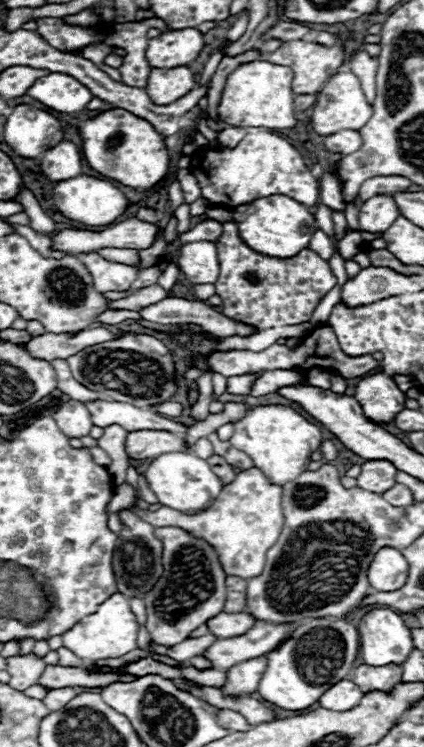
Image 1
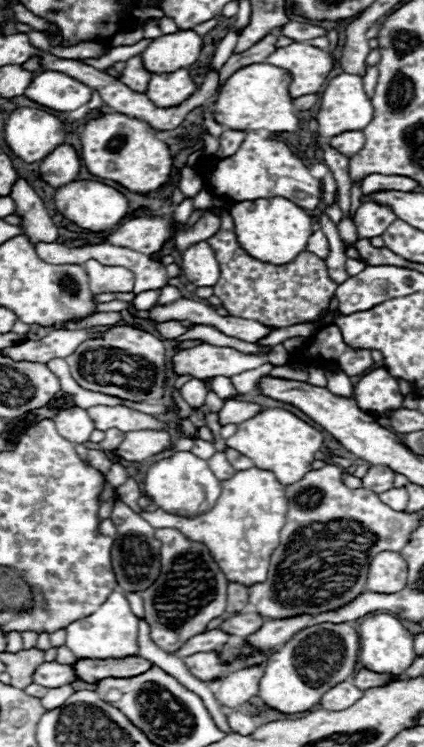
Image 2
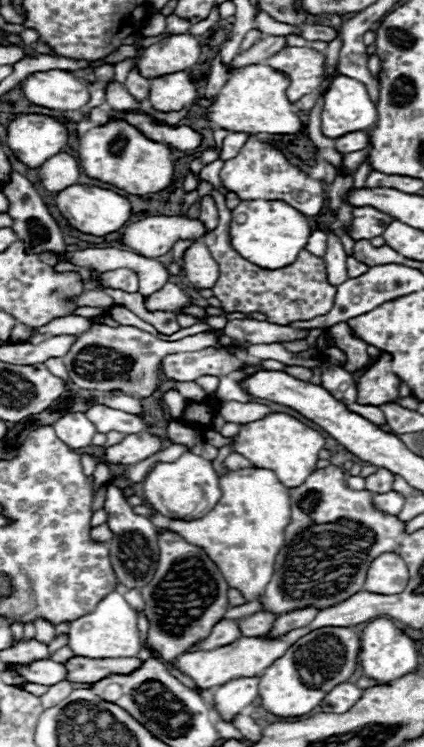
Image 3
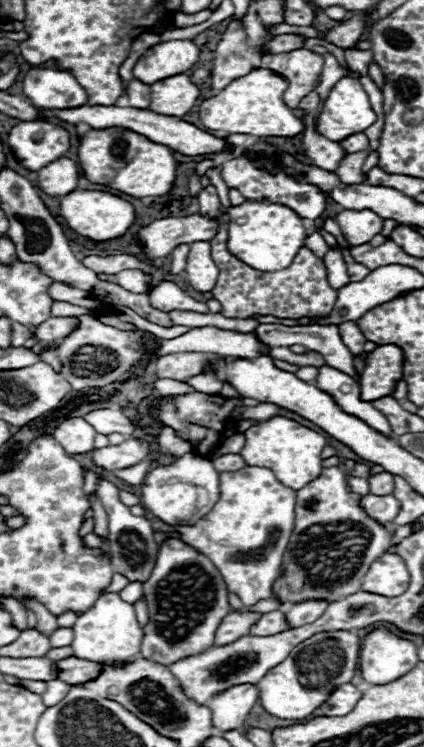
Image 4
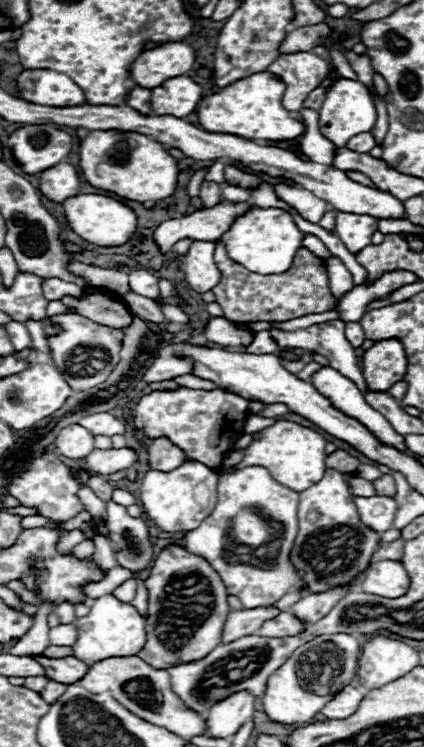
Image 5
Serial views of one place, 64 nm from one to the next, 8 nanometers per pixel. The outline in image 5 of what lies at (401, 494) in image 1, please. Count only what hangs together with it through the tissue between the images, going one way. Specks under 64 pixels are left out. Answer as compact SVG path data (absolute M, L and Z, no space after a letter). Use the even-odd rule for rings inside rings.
M356 496L356 508L360 514L362 524L366 524L370 530L382 534L392 528L398 504L394 498L388 496L372 496L372 498L360 498Z

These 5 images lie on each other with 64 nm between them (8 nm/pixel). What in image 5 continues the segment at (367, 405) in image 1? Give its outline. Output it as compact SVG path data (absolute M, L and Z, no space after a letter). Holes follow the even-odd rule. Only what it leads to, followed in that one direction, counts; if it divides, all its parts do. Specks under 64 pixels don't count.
M378 340L362 356L366 384L374 392L386 392L406 374L406 352L400 340Z

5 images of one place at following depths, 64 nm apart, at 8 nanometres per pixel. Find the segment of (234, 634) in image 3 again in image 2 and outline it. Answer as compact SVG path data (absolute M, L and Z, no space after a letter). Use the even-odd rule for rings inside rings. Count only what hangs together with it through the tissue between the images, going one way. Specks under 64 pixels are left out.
M214 628L214 630L210 630L210 632L204 632L202 636L194 636L194 640L186 642L186 644L176 652L176 656L184 658L184 656L190 656L190 654L196 654L196 652L212 652L212 650L224 646L228 640L230 640L230 634L222 632L220 628Z

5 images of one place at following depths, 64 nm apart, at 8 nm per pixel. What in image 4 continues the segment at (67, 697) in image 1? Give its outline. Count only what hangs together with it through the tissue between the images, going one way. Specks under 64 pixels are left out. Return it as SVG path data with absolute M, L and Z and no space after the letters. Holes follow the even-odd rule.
M50 680L46 692L42 694L42 700L46 706L54 706L54 704L58 704L58 700L62 700L66 696L68 690L70 690L70 686L64 684L62 680Z

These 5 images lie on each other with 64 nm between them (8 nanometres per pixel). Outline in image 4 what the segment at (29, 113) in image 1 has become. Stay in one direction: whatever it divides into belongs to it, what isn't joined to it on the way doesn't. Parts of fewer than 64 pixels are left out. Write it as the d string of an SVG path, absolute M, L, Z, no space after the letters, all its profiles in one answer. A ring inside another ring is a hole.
M22 122L10 130L8 146L26 170L38 172L68 152L70 134L50 122Z

